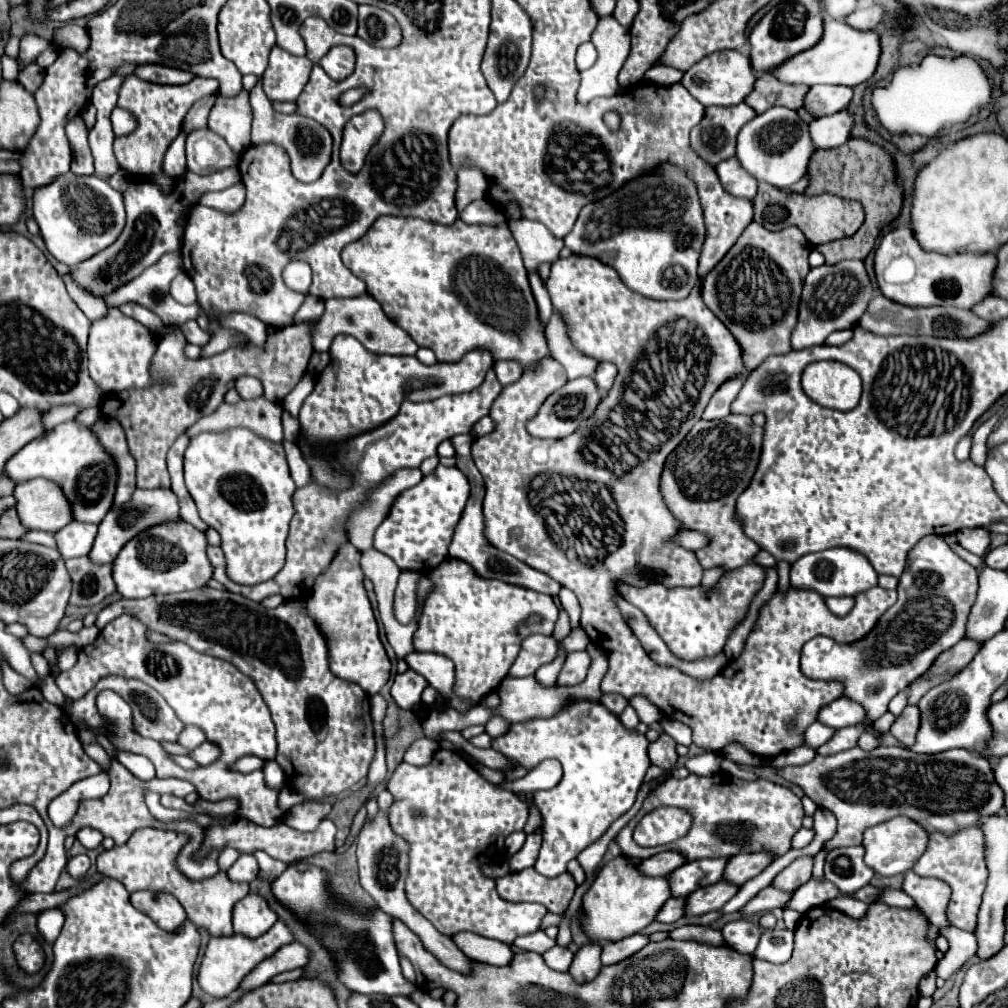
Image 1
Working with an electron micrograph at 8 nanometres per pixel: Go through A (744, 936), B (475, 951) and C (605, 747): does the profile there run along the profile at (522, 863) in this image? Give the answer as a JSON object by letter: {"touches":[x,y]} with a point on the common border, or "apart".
{"A":"apart","B":"apart","C":{"touches":[540,848]}}

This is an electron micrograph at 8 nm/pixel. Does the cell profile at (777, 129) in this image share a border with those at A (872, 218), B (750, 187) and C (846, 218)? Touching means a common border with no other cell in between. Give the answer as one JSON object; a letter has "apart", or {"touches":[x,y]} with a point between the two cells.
{"A":{"touches":[810,161]},"B":{"touches":[746,170]},"C":{"touches":[774,185]}}

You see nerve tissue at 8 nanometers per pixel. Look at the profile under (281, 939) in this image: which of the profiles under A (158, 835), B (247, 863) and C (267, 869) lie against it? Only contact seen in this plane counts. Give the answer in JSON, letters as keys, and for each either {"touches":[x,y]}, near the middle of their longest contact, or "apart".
{"A":{"touches":[222,935]},"B":"apart","C":"apart"}

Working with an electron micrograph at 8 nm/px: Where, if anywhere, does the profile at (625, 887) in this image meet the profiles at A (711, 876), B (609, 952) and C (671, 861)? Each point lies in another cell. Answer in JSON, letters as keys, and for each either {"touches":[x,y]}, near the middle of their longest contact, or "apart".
{"A":{"touches":[670,886]},"B":{"touches":[620,939]},"C":{"touches":[648,875]}}

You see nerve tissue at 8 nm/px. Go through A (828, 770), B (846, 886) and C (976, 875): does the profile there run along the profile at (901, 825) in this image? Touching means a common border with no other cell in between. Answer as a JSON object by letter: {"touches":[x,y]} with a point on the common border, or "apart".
{"A":{"touches":[893,818]},"B":{"touches":[864,860]},"C":{"touches":[924,851]}}

